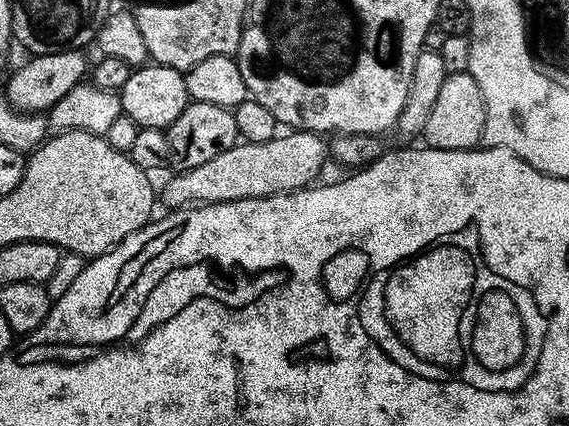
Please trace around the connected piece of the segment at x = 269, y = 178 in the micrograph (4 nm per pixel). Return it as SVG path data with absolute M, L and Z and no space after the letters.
M291 130L286 133L288 136L282 136L282 134L276 134L271 140L265 142L240 142L232 146L229 150L225 150L225 154L217 154L217 158L213 158L209 162L203 163L201 166L197 166L193 170L188 172L175 172L172 175L172 180L168 182L163 188L163 200L168 205L168 209L174 210L176 208L181 208L184 206L198 206L204 202L218 202L220 200L240 200L241 198L253 198L254 196L276 196L278 192L295 192L299 188L305 188L316 183L319 171L323 168L323 163L329 160L329 148L325 143L324 137L322 135L313 132L304 132L302 130Z

